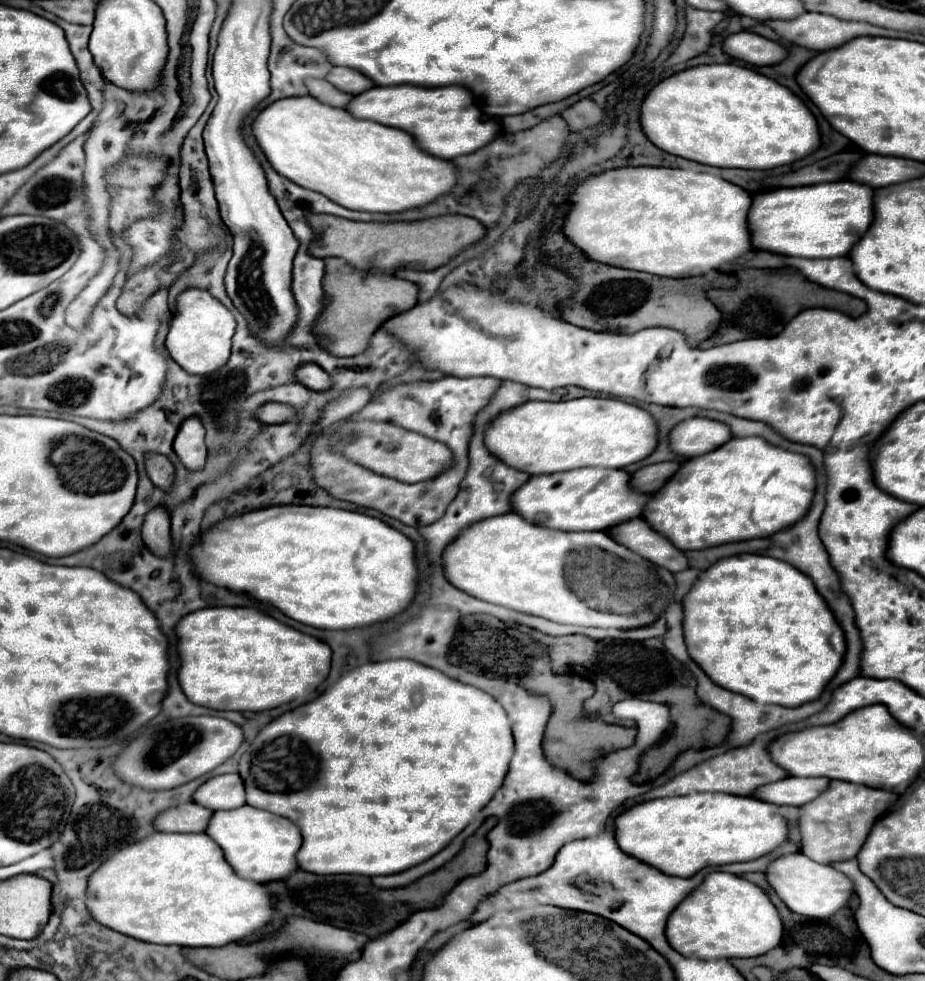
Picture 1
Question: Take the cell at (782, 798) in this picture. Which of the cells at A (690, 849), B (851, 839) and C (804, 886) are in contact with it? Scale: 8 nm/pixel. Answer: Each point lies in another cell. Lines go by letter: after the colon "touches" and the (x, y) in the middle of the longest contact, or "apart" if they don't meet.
A: touches (765, 801)
B: touches (816, 796)
C: apart

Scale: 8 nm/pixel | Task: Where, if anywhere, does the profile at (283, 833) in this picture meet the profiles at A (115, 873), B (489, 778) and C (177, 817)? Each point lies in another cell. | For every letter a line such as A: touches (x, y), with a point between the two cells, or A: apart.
A: touches (228, 862)
B: touches (286, 819)
C: touches (208, 821)

